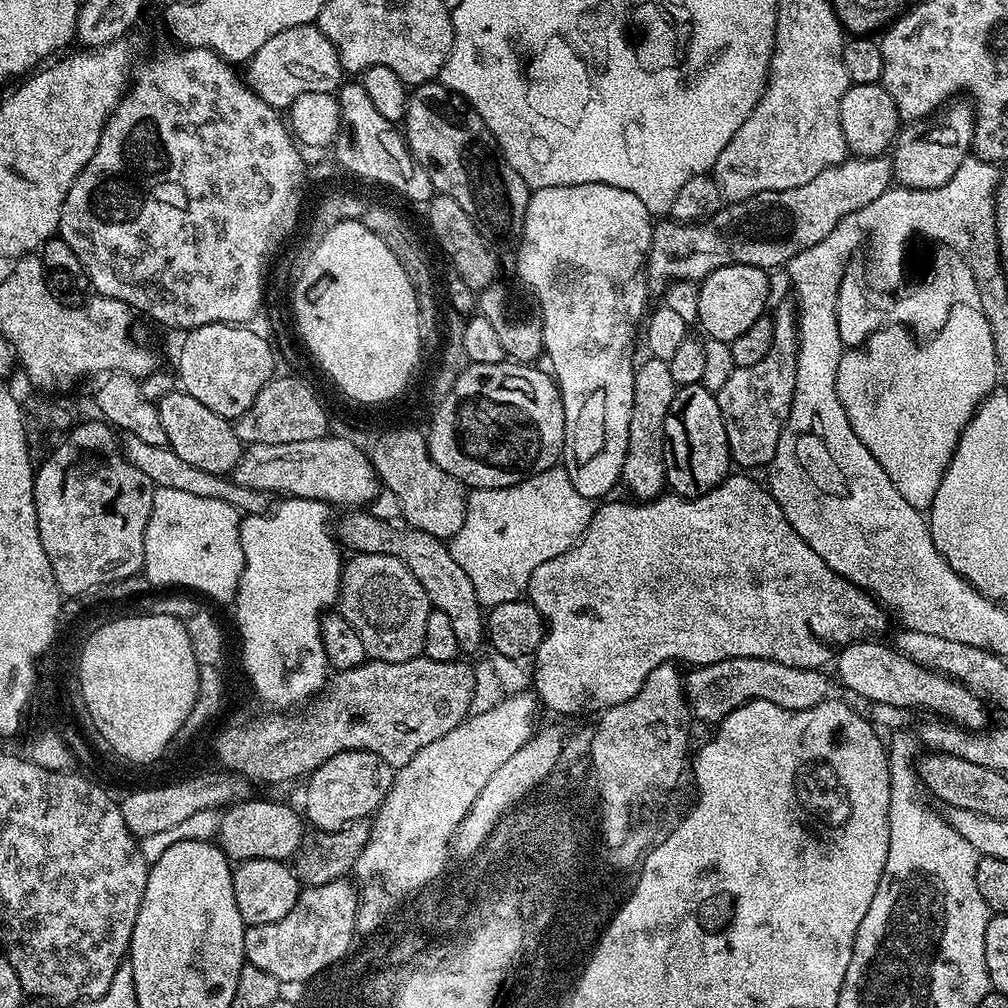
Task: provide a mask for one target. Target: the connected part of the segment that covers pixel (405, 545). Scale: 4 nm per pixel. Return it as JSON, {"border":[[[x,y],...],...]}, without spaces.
{"border":[[[372,510],[345,511],[348,513],[337,522],[336,528],[334,524],[337,541],[352,554],[369,552],[398,558],[398,562],[405,564],[414,574],[414,578],[418,578],[422,590],[426,590],[429,605],[442,610],[442,614],[450,618],[461,653],[478,651],[480,643],[483,645],[486,640],[486,612],[478,594],[474,594],[474,586],[471,585],[466,570],[462,570],[462,566],[454,562],[451,547],[434,534],[426,534],[422,530],[401,526],[399,523],[391,524],[368,511]]]}

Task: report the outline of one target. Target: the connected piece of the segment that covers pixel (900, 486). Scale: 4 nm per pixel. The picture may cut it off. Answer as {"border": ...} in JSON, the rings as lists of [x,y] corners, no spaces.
{"border":[[[960,304],[944,326],[933,334],[926,344],[915,344],[913,333],[903,323],[885,323],[878,327],[863,346],[845,347],[838,358],[836,393],[846,410],[846,418],[858,434],[862,446],[874,454],[874,458],[886,470],[890,482],[910,502],[921,510],[931,509],[934,494],[942,482],[944,472],[960,435],[977,406],[996,388],[992,383],[995,371],[991,336],[988,325],[975,309]]]}

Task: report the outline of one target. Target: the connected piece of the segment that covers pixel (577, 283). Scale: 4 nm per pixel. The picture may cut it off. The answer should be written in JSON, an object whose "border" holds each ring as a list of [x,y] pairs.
{"border":[[[586,182],[572,186],[546,186],[537,188],[528,197],[526,214],[522,225],[524,241],[520,244],[520,253],[516,256],[516,268],[520,271],[522,279],[528,283],[530,291],[536,295],[540,303],[538,319],[544,326],[544,352],[546,360],[552,363],[551,375],[554,377],[562,398],[564,407],[564,450],[562,453],[562,466],[568,472],[570,482],[574,488],[589,498],[597,498],[610,491],[615,484],[621,483],[620,471],[625,462],[626,446],[630,438],[630,410],[634,406],[634,374],[637,361],[632,360],[635,354],[635,344],[638,344],[638,333],[642,328],[642,321],[646,316],[648,292],[650,285],[646,275],[648,251],[652,248],[652,230],[654,227],[653,213],[646,206],[642,206],[642,198],[630,194],[630,190],[622,190],[618,186],[608,186],[602,182]]]}

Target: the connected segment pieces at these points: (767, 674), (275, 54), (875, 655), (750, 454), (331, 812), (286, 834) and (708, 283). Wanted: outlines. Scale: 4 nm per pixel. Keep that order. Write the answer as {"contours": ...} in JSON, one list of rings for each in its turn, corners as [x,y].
{"contours":[[[[732,658],[699,665],[684,678],[691,715],[698,721],[717,725],[724,717],[752,700],[770,702],[787,712],[812,709],[831,697],[830,684],[819,669],[798,668],[770,659]]],[[[315,23],[302,26],[290,24],[286,30],[282,30],[282,34],[274,34],[274,38],[270,38],[270,42],[264,43],[262,50],[258,50],[252,55],[251,60],[247,61],[247,68],[246,79],[258,94],[258,98],[262,98],[262,102],[266,102],[271,108],[277,110],[291,108],[294,98],[298,98],[298,94],[335,93],[346,76],[344,68],[340,65],[338,50],[332,45],[330,38],[326,38],[326,34],[322,34],[322,30]]],[[[865,638],[845,644],[839,649],[840,657],[836,660],[836,672],[841,682],[861,701],[886,703],[887,706],[907,710],[925,708],[928,712],[934,712],[930,714],[967,730],[980,730],[988,724],[989,709],[971,688],[951,680],[949,676],[943,676],[941,672],[932,672],[918,662],[908,660],[895,647],[872,643],[876,642]]],[[[789,302],[789,304],[780,304],[774,311],[772,316],[772,321],[774,322],[774,342],[770,342],[770,350],[760,361],[754,362],[754,366],[749,368],[736,368],[730,374],[730,378],[726,381],[726,386],[722,386],[722,390],[716,393],[716,401],[718,406],[722,410],[722,422],[726,426],[726,442],[728,443],[728,449],[732,455],[733,465],[739,466],[741,464],[741,469],[752,470],[748,468],[760,468],[763,466],[771,465],[772,459],[774,458],[774,450],[778,446],[778,438],[780,437],[780,432],[784,429],[784,423],[786,418],[790,414],[790,406],[792,405],[792,399],[794,398],[794,382],[796,381],[796,371],[798,370],[798,350],[800,349],[800,325],[798,323],[798,308],[795,303]]],[[[363,748],[334,754],[334,758],[322,762],[322,766],[307,777],[303,815],[316,832],[337,832],[356,820],[368,820],[383,806],[393,775],[394,769],[378,758],[378,754],[366,752]]],[[[249,798],[233,803],[222,815],[219,843],[224,853],[236,862],[258,858],[291,861],[291,856],[301,851],[306,839],[305,821],[297,809],[296,812],[290,805],[279,804],[276,800]]],[[[731,264],[714,270],[710,275],[699,281],[700,293],[698,294],[698,324],[704,327],[703,335],[714,340],[733,340],[742,334],[760,316],[765,315],[768,304],[768,276],[765,269],[749,264]]]]}

